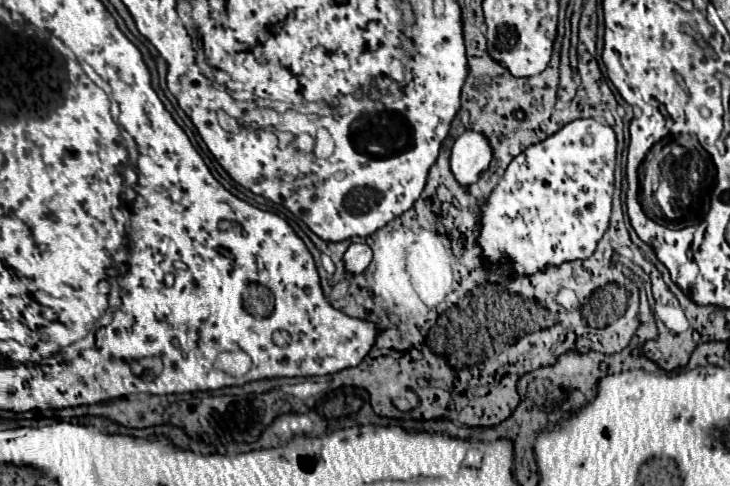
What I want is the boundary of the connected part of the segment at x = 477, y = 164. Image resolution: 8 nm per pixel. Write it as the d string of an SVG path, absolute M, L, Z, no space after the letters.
M466 131L462 133L450 151L450 169L458 183L470 185L480 179L488 169L492 159L492 149L482 133Z

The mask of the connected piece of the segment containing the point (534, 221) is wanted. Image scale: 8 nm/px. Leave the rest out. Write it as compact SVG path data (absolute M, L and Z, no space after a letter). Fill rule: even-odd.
M592 117L574 119L562 125L554 135L516 155L490 193L488 201L482 203L482 215L478 215L478 245L482 247L486 267L496 269L498 263L506 259L512 265L510 279L514 279L514 275L532 275L550 265L588 259L608 229L614 191L614 165L616 133L612 127Z

